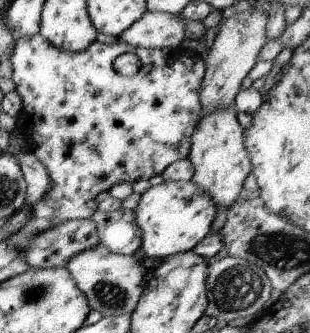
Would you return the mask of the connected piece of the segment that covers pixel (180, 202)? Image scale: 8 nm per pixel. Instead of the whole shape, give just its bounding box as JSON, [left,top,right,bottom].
[133,180,216,258]

